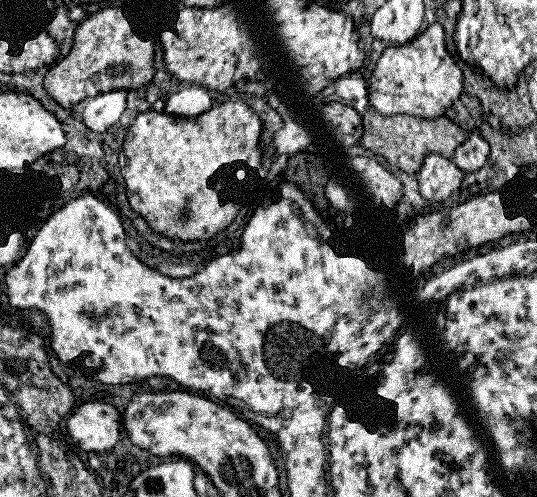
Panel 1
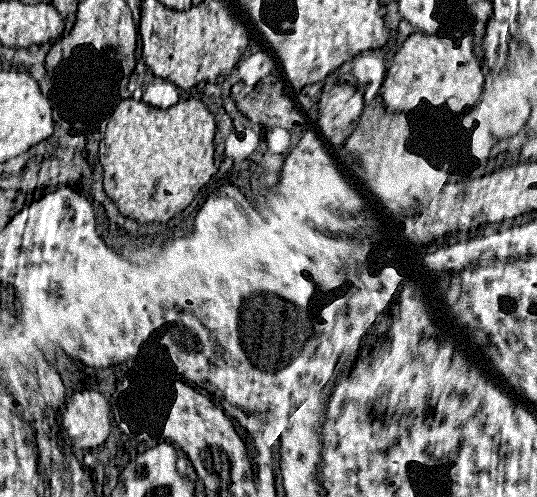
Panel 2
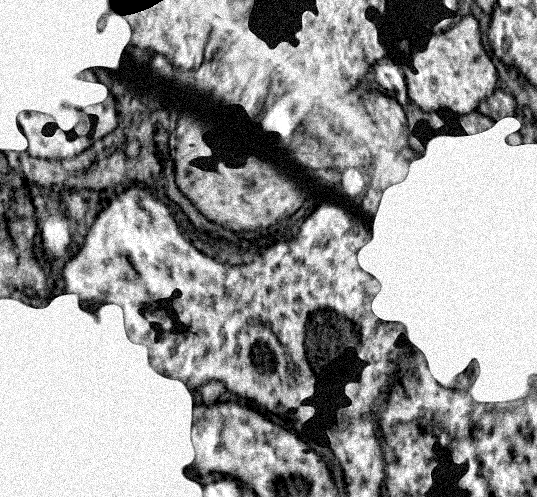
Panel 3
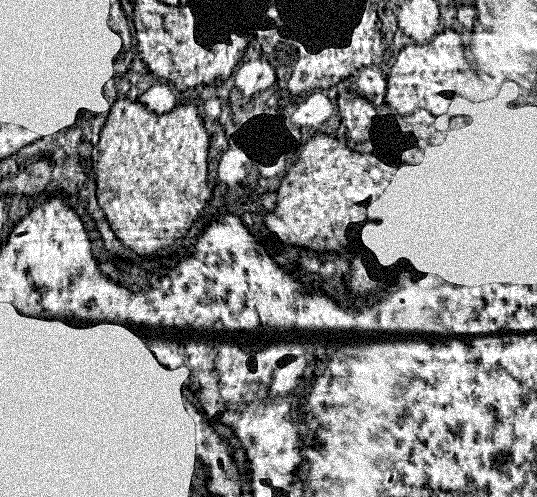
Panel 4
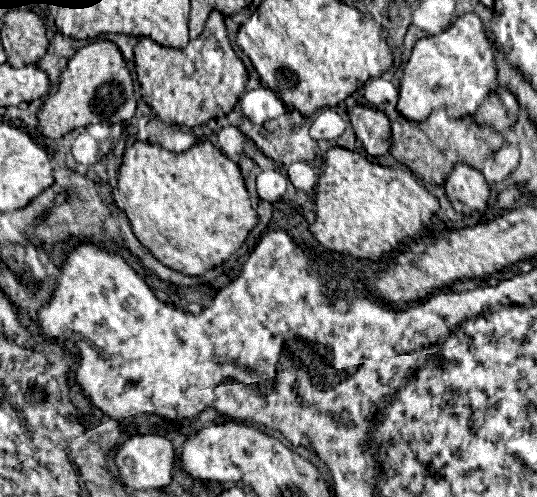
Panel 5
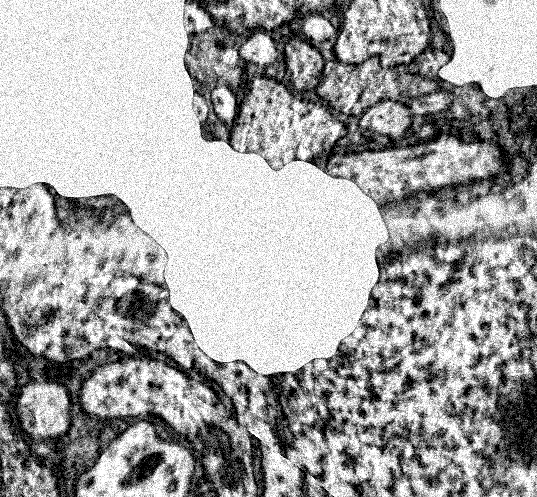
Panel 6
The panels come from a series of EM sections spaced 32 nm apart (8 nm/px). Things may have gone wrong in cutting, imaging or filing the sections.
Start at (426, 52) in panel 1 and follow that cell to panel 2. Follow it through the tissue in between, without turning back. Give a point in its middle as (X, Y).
(437, 74)

